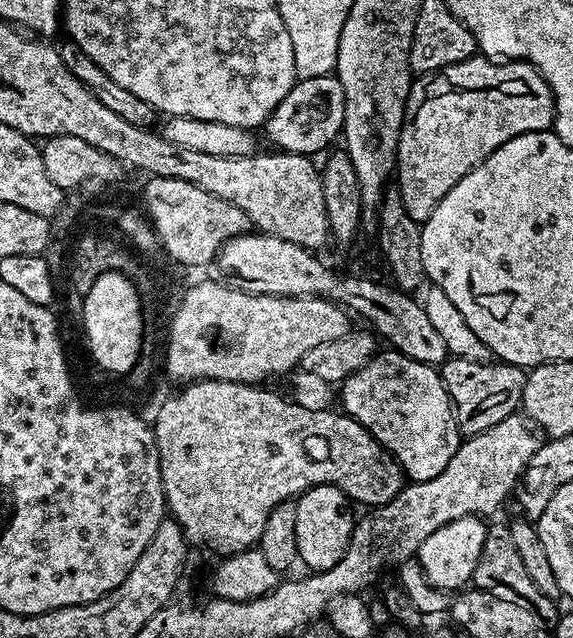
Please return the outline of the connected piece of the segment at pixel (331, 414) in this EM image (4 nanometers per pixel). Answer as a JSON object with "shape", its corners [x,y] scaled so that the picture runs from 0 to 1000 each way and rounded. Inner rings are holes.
{"shape":[[[347,594],[344,600],[326,600],[298,625],[283,632],[276,652],[265,657],[265,674],[269,677],[269,696],[276,705],[276,727],[279,729],[279,748],[283,749],[283,781],[288,799],[295,812],[305,813],[314,829],[325,837],[326,853],[346,857],[361,857],[375,864],[380,873],[412,870],[421,864],[435,864],[450,850],[450,843],[461,835],[461,821],[468,817],[468,804],[482,798],[482,792],[504,788],[518,784],[541,763],[558,760],[579,760],[592,763],[604,781],[620,790],[634,788],[644,798],[667,795],[684,779],[702,771],[712,752],[702,741],[702,730],[688,721],[677,708],[653,690],[649,679],[635,672],[620,657],[602,647],[583,644],[546,644],[527,632],[511,632],[506,625],[490,625],[478,613],[462,613],[457,603],[438,603],[435,600],[407,600],[405,597],[377,597],[375,594]]]}

